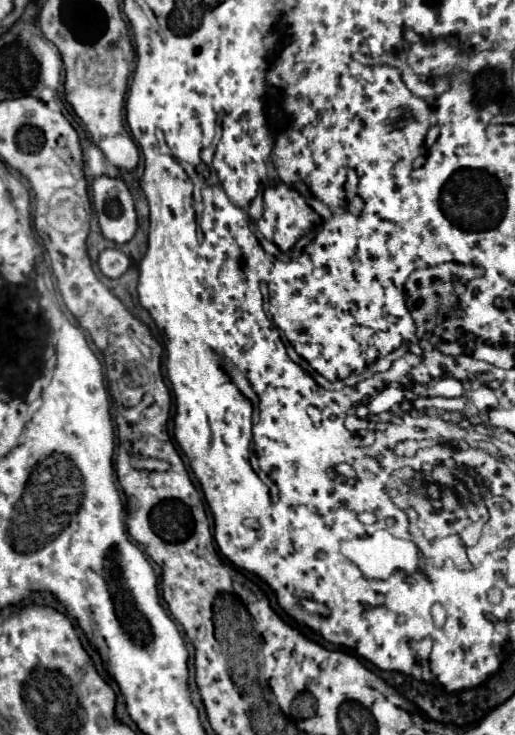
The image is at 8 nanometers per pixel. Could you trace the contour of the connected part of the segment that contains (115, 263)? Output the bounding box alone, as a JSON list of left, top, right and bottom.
[99,249,129,279]

